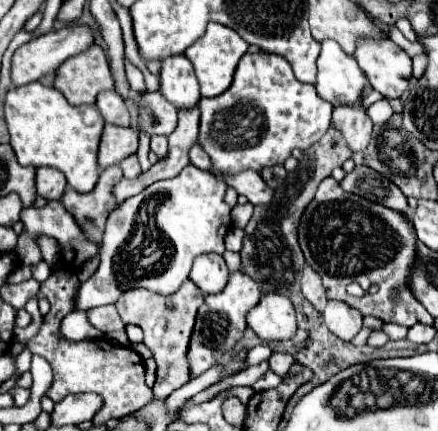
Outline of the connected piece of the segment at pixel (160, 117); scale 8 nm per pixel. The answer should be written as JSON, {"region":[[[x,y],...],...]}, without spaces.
{"region":[[[144,93],[134,97],[134,101],[140,109],[140,129],[144,129],[148,135],[170,135],[176,129],[176,107],[170,105],[162,95]]]}

